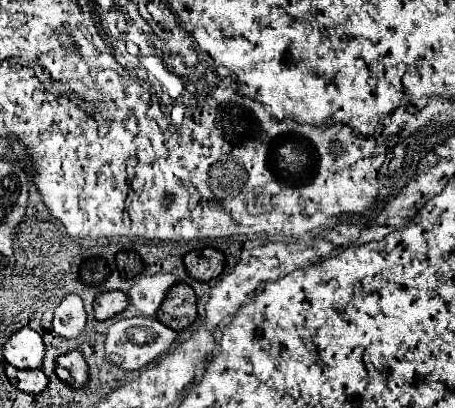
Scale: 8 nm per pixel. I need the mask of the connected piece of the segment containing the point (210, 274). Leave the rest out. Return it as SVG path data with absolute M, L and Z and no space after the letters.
M199 249L185 255L187 273L197 281L211 281L219 277L225 269L225 255L219 249Z

